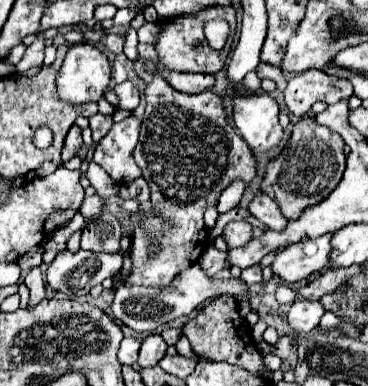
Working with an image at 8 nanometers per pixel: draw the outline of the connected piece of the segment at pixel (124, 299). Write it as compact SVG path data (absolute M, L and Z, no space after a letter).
M198 264L190 266L186 272L180 272L178 278L168 286L168 288L144 288L144 286L120 286L116 290L116 298L112 304L114 316L130 326L136 332L152 332L158 326L172 322L180 316L188 316L198 304L202 304L206 298L216 298L216 296L232 296L234 300L240 302L240 316L244 319L250 312L250 294L248 294L248 284L242 278L206 278L202 268Z

